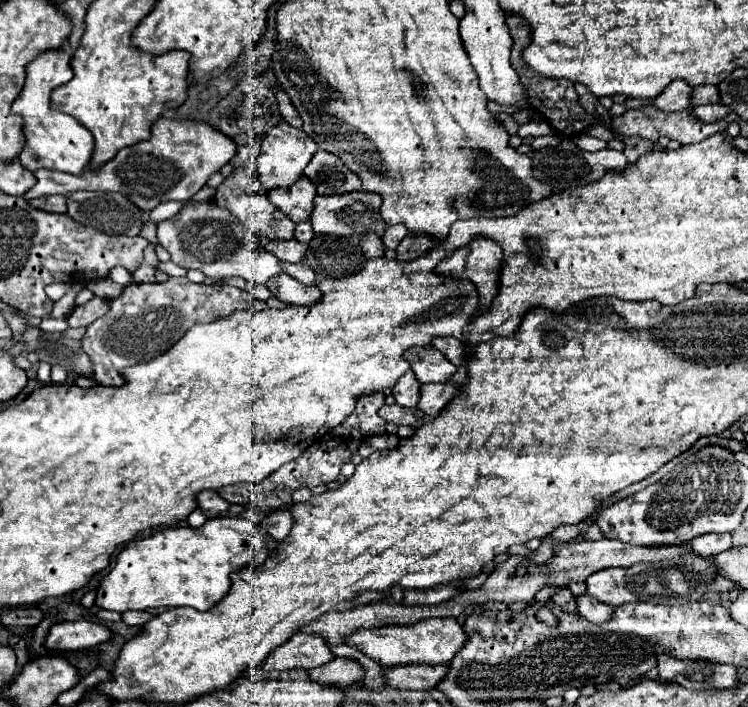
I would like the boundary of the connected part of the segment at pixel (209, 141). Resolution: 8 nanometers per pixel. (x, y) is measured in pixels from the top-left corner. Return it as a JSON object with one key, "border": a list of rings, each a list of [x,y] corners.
{"border":[[[159,118],[151,126],[151,138],[137,142],[129,148],[117,152],[117,156],[105,162],[97,170],[73,176],[53,170],[37,170],[37,184],[25,192],[25,198],[39,198],[49,194],[71,194],[77,190],[93,192],[121,192],[143,212],[151,212],[155,206],[167,200],[187,202],[199,192],[207,178],[225,166],[235,154],[235,142],[225,134],[213,130],[205,122],[179,120],[179,118]]]}

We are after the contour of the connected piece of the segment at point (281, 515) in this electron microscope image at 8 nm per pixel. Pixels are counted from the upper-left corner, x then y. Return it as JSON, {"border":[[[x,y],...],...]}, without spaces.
{"border":[[[277,510],[277,512],[271,512],[269,516],[265,516],[259,522],[259,526],[261,526],[261,530],[269,532],[269,536],[273,540],[281,540],[289,534],[289,530],[293,526],[293,518],[291,518],[289,510]]]}

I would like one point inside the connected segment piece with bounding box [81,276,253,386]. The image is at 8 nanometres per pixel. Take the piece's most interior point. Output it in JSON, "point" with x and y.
{"point":[147,319]}

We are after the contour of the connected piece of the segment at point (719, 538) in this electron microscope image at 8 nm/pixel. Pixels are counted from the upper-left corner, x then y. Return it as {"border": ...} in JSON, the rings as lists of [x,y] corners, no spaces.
{"border":[[[705,534],[701,538],[693,538],[691,548],[699,556],[715,556],[715,554],[731,548],[731,534]]]}

